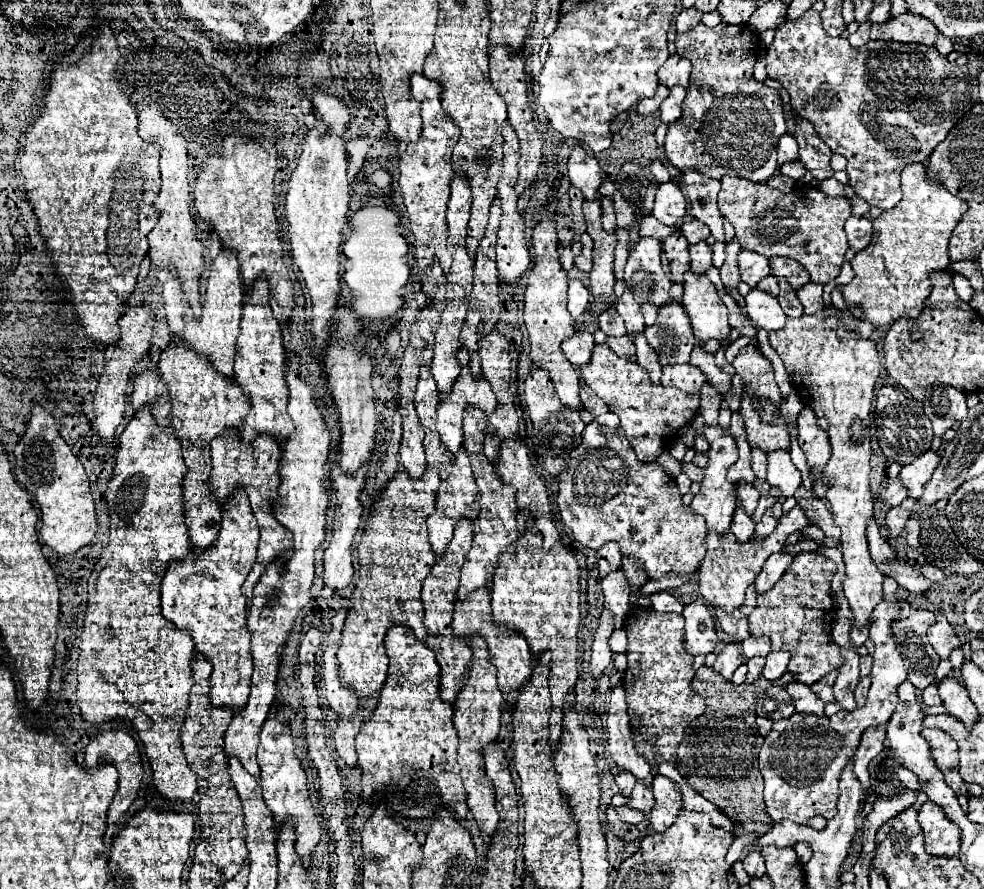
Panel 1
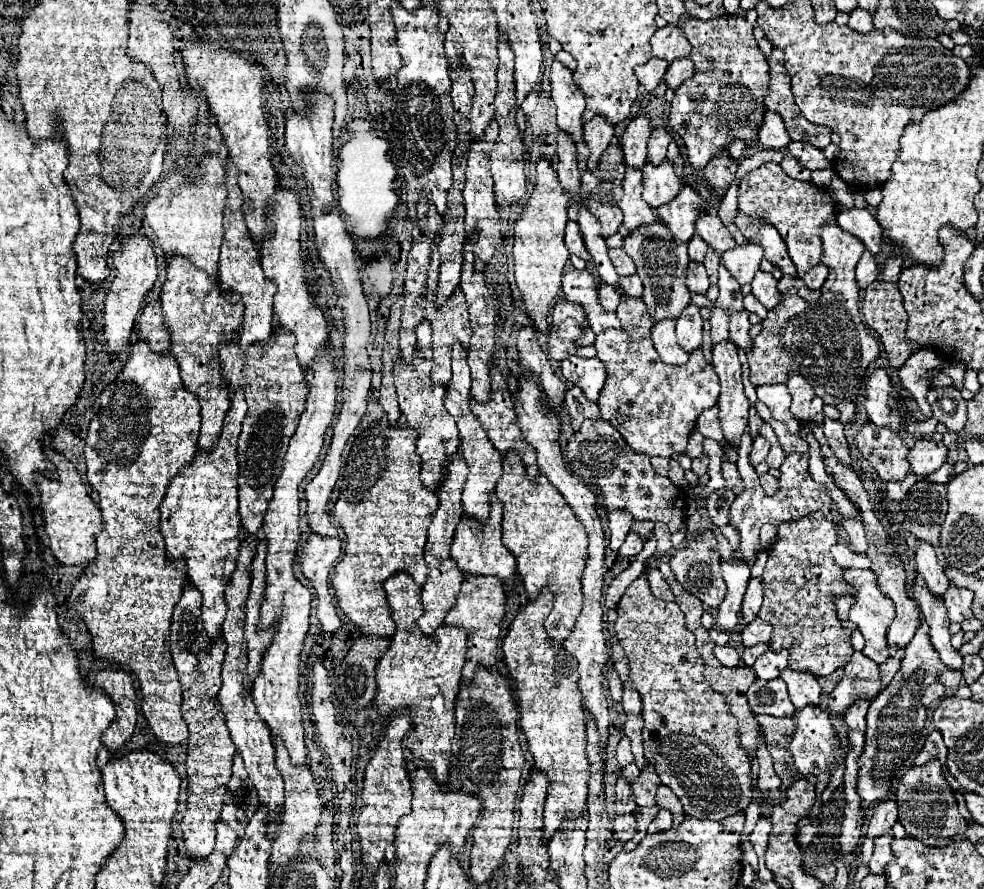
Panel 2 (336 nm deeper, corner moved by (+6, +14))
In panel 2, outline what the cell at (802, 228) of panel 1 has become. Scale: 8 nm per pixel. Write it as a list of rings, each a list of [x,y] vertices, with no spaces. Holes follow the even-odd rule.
[[[765,163],[759,169],[745,175],[739,187],[739,211],[749,217],[761,217],[775,225],[787,243],[791,261],[797,267],[797,277],[803,277],[811,267],[819,263],[821,255],[821,225],[835,217],[835,203],[825,187],[817,187],[811,181],[799,181],[783,173],[777,163]]]

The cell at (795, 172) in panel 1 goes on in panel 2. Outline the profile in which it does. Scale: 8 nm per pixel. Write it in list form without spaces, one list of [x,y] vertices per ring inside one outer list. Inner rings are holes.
[[[791,141],[791,143],[787,145],[787,149],[789,149],[789,153],[791,153],[803,167],[807,167],[807,169],[811,169],[811,171],[815,171],[815,169],[829,169],[829,167],[831,167],[831,161],[825,159],[823,151],[817,149],[817,147],[813,147],[813,145],[809,145],[809,143]]]

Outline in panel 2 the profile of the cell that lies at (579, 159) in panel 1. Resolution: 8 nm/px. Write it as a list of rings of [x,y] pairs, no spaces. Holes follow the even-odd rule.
[[[553,61],[551,65],[551,97],[557,105],[557,125],[567,131],[573,141],[583,137],[583,121],[581,115],[585,111],[585,95],[573,81],[571,69],[563,63]]]

